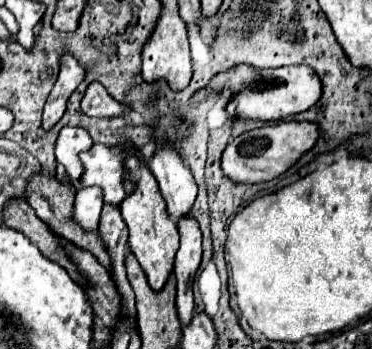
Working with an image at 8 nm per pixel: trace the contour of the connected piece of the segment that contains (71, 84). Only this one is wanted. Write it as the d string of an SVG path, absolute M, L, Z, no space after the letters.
M65 54L61 58L59 78L57 78L57 82L55 82L55 86L47 98L45 110L43 110L43 128L45 130L49 130L53 124L59 122L59 118L65 112L65 104L67 104L71 92L79 86L83 76L85 76L83 66L71 54Z

